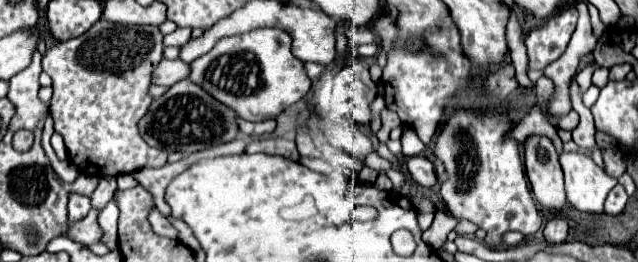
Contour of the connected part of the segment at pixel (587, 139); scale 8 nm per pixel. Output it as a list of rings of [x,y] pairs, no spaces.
[[[571,80],[569,96],[571,96],[573,110],[581,116],[579,126],[573,130],[573,142],[577,142],[577,144],[583,146],[583,148],[593,148],[593,150],[597,152],[597,146],[595,146],[595,126],[593,126],[593,116],[591,116],[591,110],[585,108],[585,104],[583,104],[583,100],[581,100],[581,90],[579,90],[579,84],[577,84],[575,80]]]

